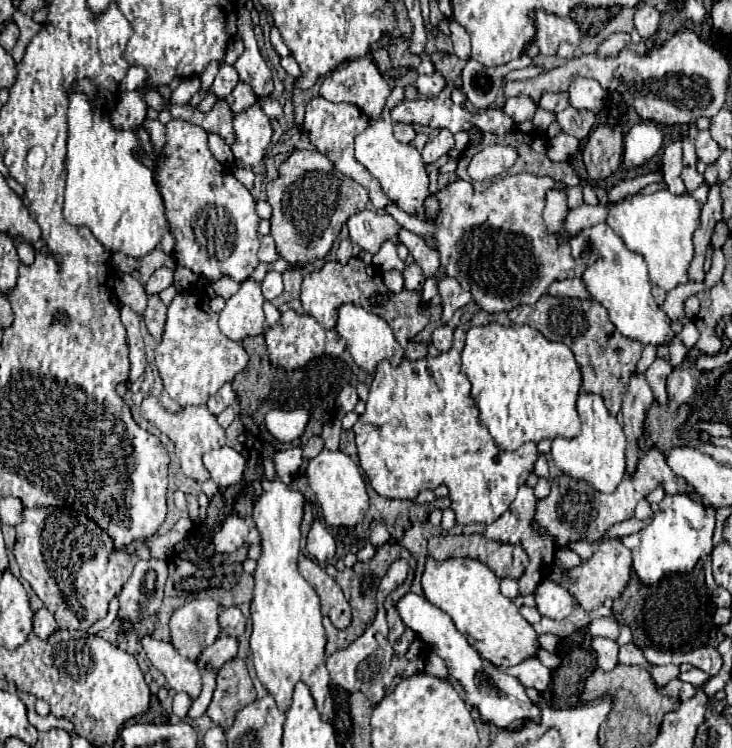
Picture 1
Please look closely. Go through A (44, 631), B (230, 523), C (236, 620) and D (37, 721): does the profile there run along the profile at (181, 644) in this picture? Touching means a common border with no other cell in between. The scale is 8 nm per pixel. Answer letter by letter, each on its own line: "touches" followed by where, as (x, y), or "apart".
A: apart
B: apart
C: touches (218, 620)
D: apart

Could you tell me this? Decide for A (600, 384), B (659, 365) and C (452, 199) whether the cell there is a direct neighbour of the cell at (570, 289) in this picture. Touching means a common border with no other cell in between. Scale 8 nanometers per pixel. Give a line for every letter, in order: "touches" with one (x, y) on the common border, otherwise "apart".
A: touches (569, 297)
B: apart
C: touches (561, 280)

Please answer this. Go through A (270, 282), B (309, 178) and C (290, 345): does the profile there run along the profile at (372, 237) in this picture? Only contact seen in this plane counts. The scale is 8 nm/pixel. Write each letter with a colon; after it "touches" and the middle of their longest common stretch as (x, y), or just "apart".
A: apart
B: touches (356, 213)
C: apart

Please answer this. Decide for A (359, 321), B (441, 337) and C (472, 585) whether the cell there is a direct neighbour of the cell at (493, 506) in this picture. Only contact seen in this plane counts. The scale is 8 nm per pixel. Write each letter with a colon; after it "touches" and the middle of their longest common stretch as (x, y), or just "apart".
A: touches (389, 363)
B: touches (451, 344)
C: apart

